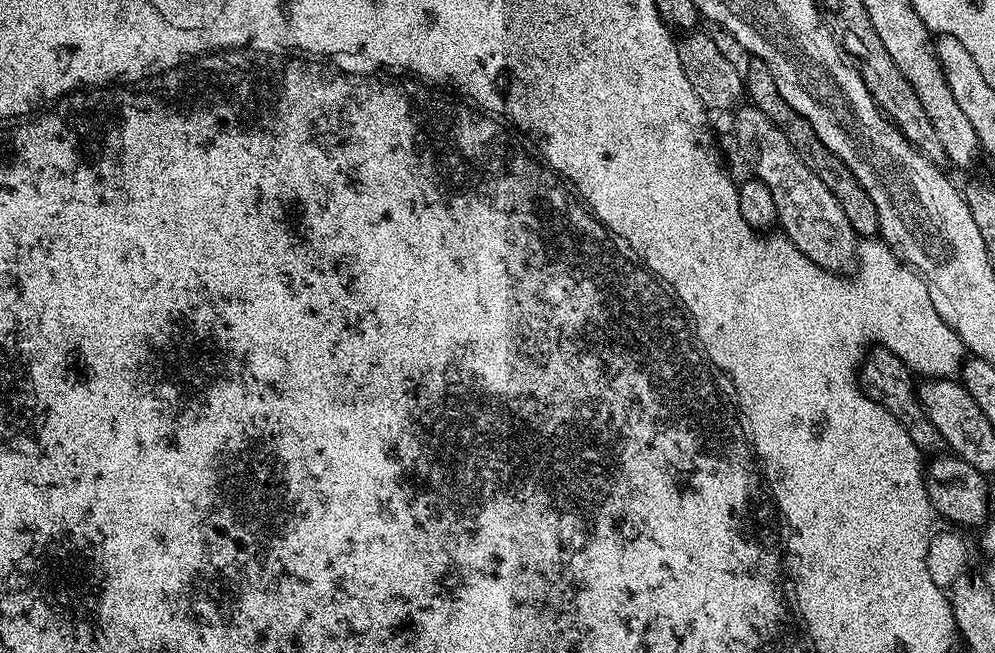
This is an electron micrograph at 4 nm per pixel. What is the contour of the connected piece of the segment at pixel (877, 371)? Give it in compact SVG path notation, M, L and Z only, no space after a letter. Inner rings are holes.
M875 345L867 351L858 370L858 379L864 395L878 402L888 413L894 414L896 420L906 427L911 440L921 448L921 451L928 452L938 447L941 449L944 444L941 435L925 415L914 384L912 388L911 375L913 376L913 373L909 365L902 363L892 351L880 345Z

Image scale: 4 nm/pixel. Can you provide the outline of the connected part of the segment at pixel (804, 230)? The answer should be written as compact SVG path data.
M751 102L735 109L736 144L742 155L748 159L753 168L755 179L766 182L770 194L774 194L778 228L798 251L806 254L817 268L828 272L848 274L856 264L856 245L858 237L850 226L838 198L826 190L822 178L802 162L802 158L786 142L786 134L762 110L755 108Z

